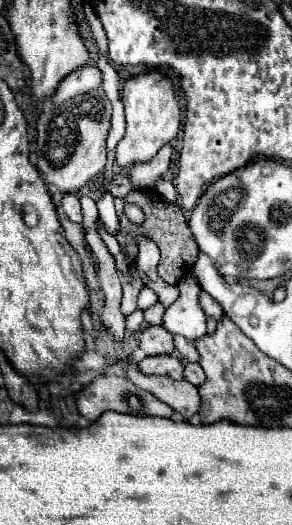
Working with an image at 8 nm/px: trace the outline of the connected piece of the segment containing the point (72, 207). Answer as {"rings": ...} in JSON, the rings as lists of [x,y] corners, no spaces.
{"rings":[[[67,193],[61,201],[61,207],[63,211],[67,213],[67,217],[75,223],[83,223],[83,213],[81,213],[81,203],[79,203],[79,197],[77,195],[71,195]]]}

